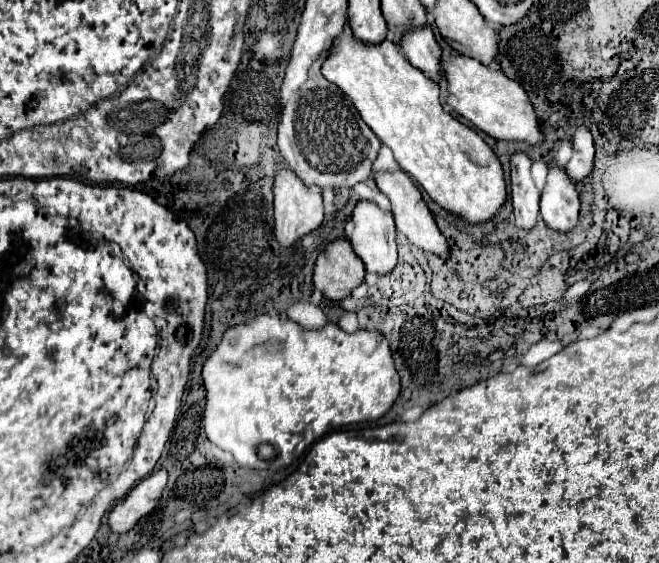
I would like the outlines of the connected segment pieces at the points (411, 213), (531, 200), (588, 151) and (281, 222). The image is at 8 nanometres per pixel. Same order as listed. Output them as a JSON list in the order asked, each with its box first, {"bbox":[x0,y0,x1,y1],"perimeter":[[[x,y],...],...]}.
[{"bbox":[374,170,448,258],"perimeter":[[[402,170],[376,172],[376,174],[374,174],[374,182],[376,182],[376,186],[380,188],[380,192],[384,192],[384,194],[388,196],[388,200],[392,202],[392,214],[394,214],[394,220],[396,220],[396,228],[406,234],[406,238],[410,240],[410,244],[418,246],[418,248],[424,250],[424,252],[432,252],[432,254],[438,254],[438,256],[442,256],[442,258],[448,258],[446,238],[444,238],[442,232],[438,230],[432,212],[430,212],[428,206],[424,204],[420,190],[412,184],[410,176],[408,176],[406,172],[402,172]]]},{"bbox":[510,152,540,228],"perimeter":[[[514,152],[510,158],[510,178],[512,178],[512,204],[514,222],[520,228],[532,228],[538,218],[540,192],[530,174],[530,158],[524,152]]]},{"bbox":[566,126,594,182],"perimeter":[[[578,126],[574,140],[572,140],[572,158],[566,164],[566,172],[572,180],[580,182],[592,172],[592,162],[594,162],[594,144],[592,144],[592,134],[586,126]]]},{"bbox":[274,168,324,246],"perimeter":[[[278,168],[274,174],[274,220],[276,220],[276,238],[282,246],[292,246],[304,234],[316,230],[324,218],[322,190],[318,186],[308,186],[298,180],[290,168]]]}]

